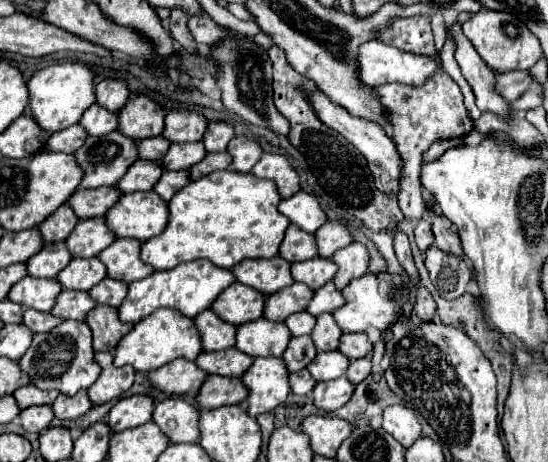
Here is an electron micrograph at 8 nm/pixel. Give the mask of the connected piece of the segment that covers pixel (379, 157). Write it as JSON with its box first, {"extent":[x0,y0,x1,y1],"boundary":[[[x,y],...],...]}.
{"extent":[309,92,403,194],"boundary":[[[309,92],[309,100],[313,104],[313,110],[317,112],[319,120],[323,120],[323,124],[327,124],[329,128],[337,130],[341,136],[345,136],[351,144],[355,144],[359,148],[359,152],[367,158],[369,162],[369,168],[373,172],[373,178],[375,178],[375,186],[381,190],[381,192],[387,192],[387,194],[399,194],[399,186],[401,186],[401,170],[403,170],[403,160],[395,148],[395,142],[385,134],[383,128],[379,128],[379,124],[375,122],[369,122],[369,120],[361,120],[361,118],[355,118],[351,116],[345,108],[333,104],[323,92]]]}

